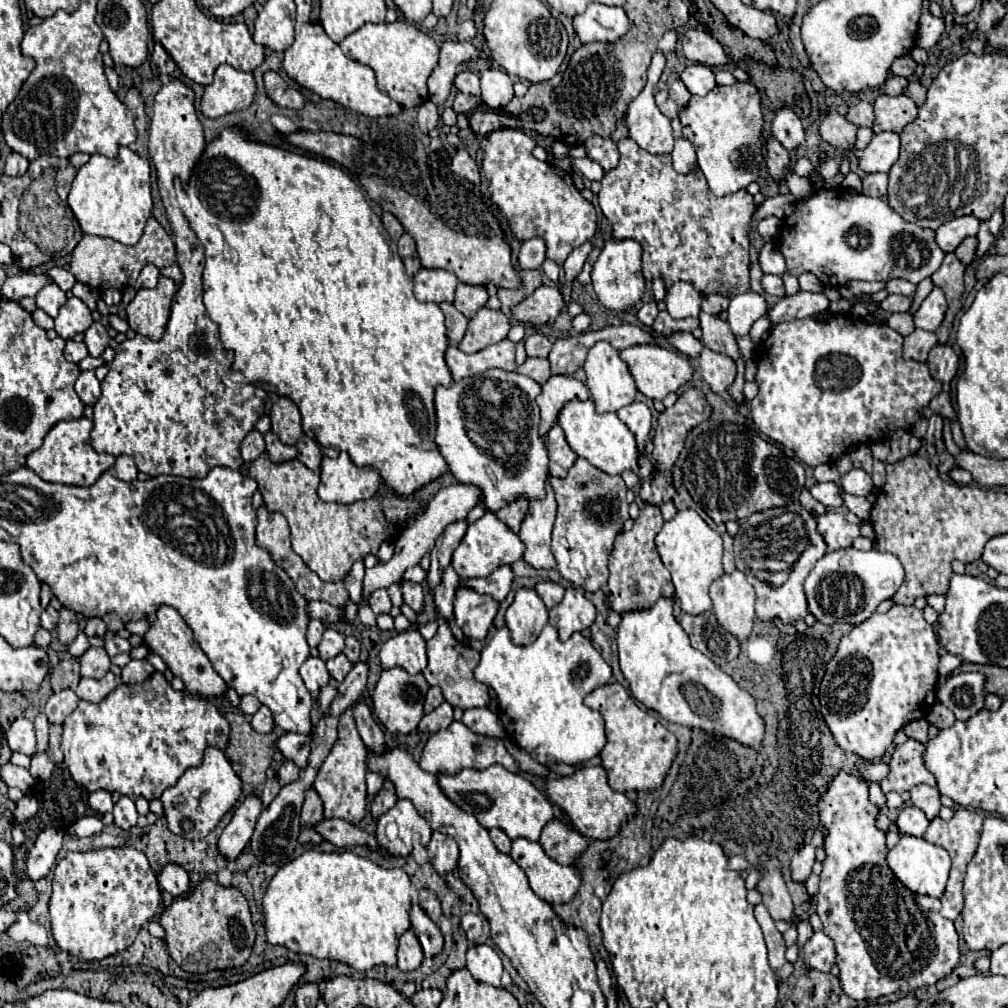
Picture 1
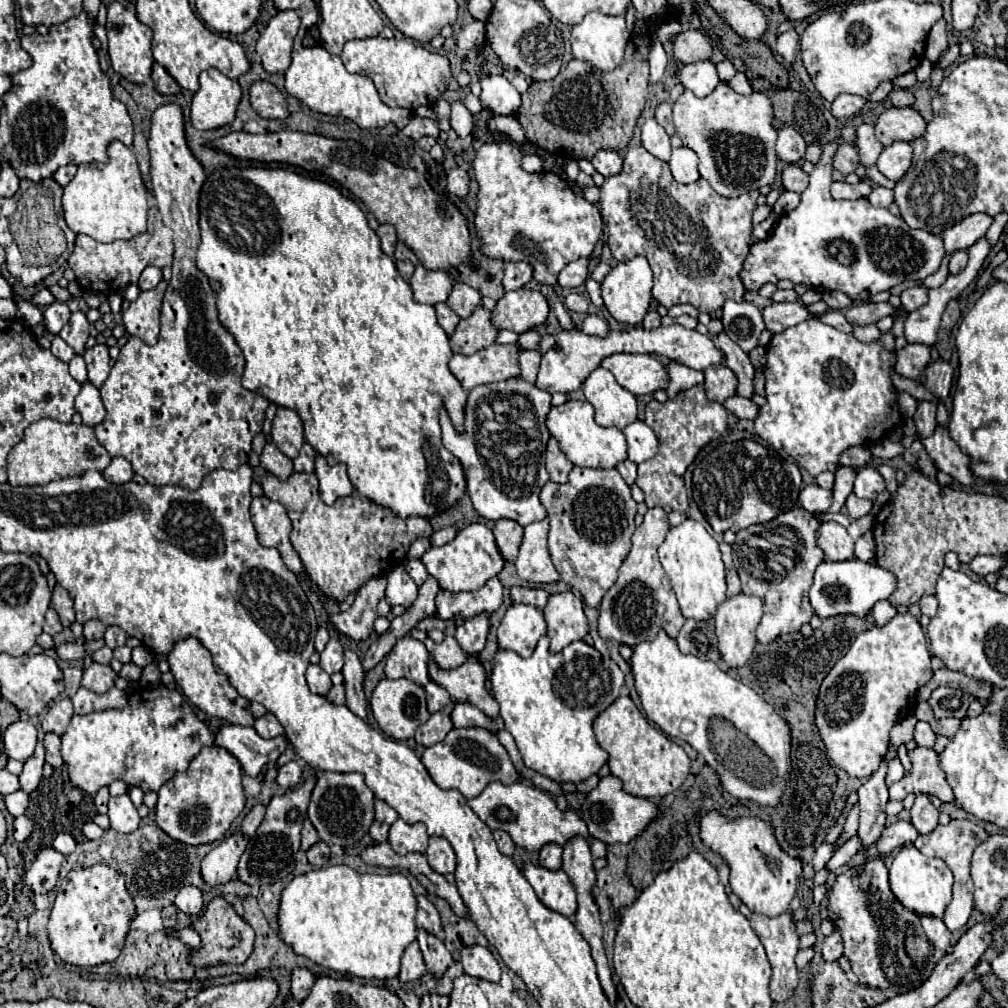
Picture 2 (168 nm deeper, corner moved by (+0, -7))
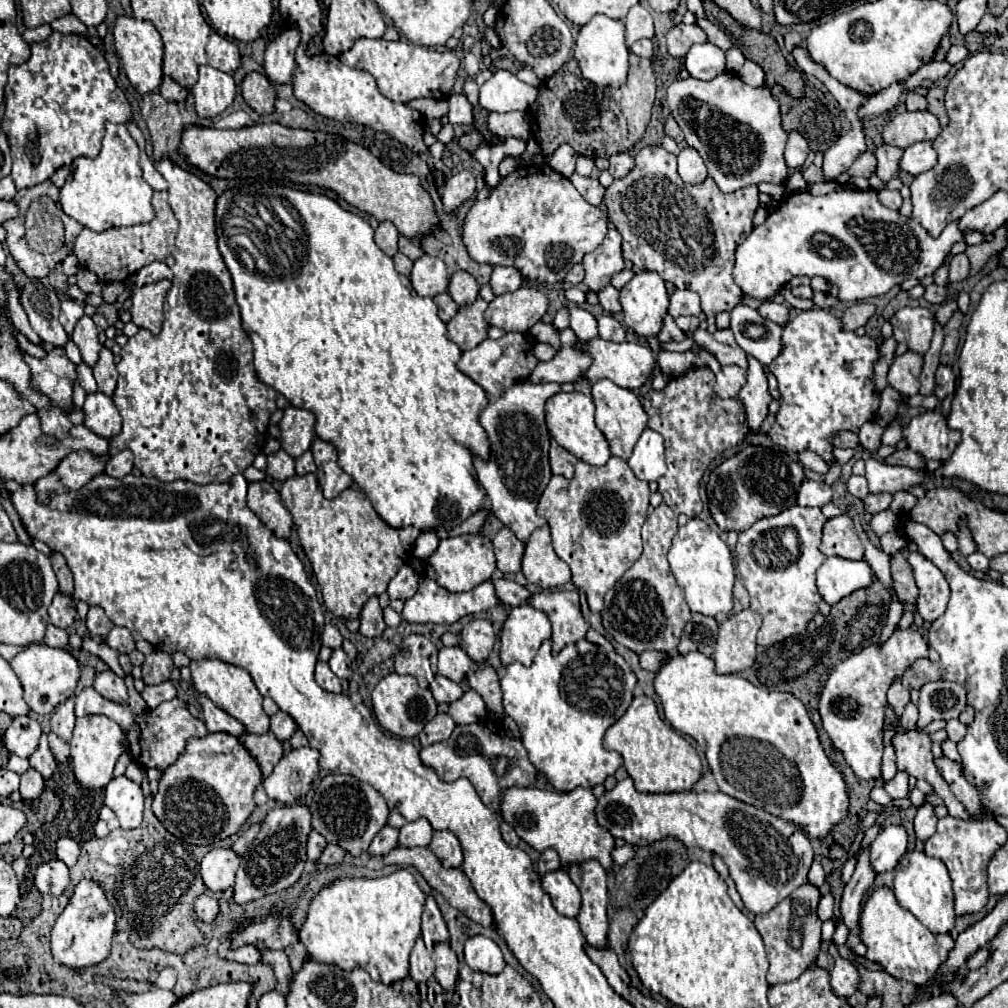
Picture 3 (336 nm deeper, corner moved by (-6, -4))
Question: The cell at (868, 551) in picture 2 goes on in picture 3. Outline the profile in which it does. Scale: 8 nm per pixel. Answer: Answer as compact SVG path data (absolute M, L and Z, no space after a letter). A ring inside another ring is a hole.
M883 510L883 512L875 514L871 520L871 528L875 530L877 536L891 532L895 526L897 526L897 514L893 514L891 510Z

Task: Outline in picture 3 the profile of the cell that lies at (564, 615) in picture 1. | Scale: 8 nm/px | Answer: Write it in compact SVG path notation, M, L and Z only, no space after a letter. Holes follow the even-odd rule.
M539 592L527 600L529 606L547 614L553 624L553 652L563 650L567 644L575 644L585 638L589 624L579 610L577 592Z

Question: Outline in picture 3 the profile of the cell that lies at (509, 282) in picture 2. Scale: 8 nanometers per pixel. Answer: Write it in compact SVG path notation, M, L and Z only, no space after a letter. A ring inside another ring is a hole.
M497 266L491 274L491 280L489 280L489 286L493 290L495 296L501 296L505 292L513 292L521 286L521 274L519 270L515 268L505 268L505 266Z

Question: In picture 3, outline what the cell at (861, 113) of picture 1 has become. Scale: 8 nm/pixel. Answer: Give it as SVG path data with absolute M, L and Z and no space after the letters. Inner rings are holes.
M883 144L875 150L877 162L879 162L877 164L877 176L883 182L889 182L891 178L899 176L899 172L901 172L901 166L899 166L901 154L903 154L901 148L895 148L895 146L889 146L889 144Z

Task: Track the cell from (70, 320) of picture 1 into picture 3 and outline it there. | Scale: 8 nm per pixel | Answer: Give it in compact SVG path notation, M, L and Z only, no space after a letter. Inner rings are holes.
M83 316L79 322L77 322L77 326L75 326L75 330L73 330L73 334L71 334L71 340L79 346L79 350L81 350L81 358L83 358L83 362L87 364L87 366L95 366L95 362L97 362L97 358L99 358L99 350L103 348L103 344L99 342L99 336L97 336L99 332L97 332L97 326L93 324L93 320L89 318L89 316Z

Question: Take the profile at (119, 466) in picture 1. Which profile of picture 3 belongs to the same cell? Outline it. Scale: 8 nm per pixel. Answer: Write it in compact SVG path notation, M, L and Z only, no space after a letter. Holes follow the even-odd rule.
M119 450L113 454L111 462L107 462L105 466L105 474L113 476L113 478L123 478L131 472L133 468L133 454L131 450Z

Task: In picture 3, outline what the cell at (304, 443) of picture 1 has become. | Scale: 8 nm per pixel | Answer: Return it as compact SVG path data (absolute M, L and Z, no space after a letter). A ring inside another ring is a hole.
M307 450L301 458L297 458L295 464L297 464L297 474L299 474L299 476L305 476L305 474L317 470L317 466L315 466L315 462L313 462L313 454L311 454L311 450Z

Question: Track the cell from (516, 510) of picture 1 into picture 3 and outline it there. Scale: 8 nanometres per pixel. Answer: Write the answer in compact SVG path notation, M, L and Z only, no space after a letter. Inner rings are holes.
M501 528L493 538L493 550L497 558L497 570L507 572L519 572L521 570L521 558L525 552L525 544L511 534L511 530Z

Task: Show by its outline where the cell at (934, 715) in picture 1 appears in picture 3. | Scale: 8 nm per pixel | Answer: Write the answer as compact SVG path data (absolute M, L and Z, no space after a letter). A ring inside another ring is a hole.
M949 720L949 722L947 722L947 734L949 734L949 740L955 742L955 744L957 744L959 740L965 738L965 730L967 730L967 726L961 724L959 720Z

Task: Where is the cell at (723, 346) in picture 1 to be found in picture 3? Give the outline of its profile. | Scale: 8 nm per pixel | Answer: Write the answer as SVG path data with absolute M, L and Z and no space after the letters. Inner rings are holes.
M749 356L747 384L739 392L739 400L745 406L745 422L751 432L759 432L761 422L769 414L769 402L773 400L767 390L767 378L763 366Z

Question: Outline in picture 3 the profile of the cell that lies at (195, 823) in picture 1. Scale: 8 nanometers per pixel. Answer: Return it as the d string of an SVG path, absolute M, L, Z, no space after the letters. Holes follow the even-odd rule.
M211 732L203 738L189 738L185 750L159 778L153 814L179 840L209 846L241 830L255 810L253 792L261 782L263 774L257 760L233 734Z

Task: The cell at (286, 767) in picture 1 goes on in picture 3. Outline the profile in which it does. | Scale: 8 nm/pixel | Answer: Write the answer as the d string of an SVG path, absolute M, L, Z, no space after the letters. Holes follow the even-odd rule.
M303 746L289 750L273 768L273 772L263 780L265 794L279 804L291 806L303 798L313 780L319 774L319 750Z

